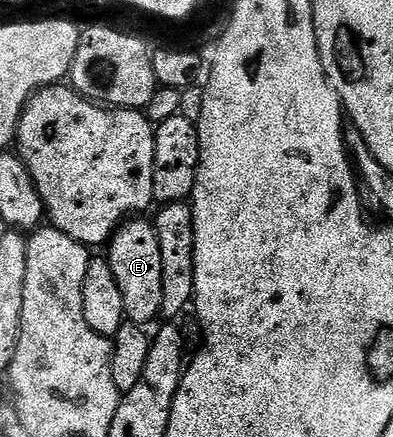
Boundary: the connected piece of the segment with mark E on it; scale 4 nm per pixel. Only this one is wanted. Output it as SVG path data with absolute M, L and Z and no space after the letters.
M132 217L117 227L116 234L107 244L106 258L122 289L124 314L127 322L148 325L157 314L161 314L164 305L164 286L162 285L162 253L158 249L158 233L151 222L144 217Z

